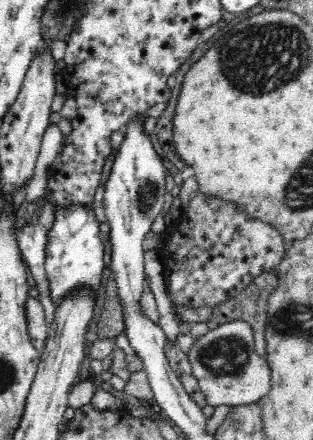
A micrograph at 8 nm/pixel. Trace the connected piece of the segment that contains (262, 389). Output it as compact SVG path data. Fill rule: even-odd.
M232 320L220 324L218 328L209 329L200 340L194 342L187 353L192 365L194 376L198 379L201 391L206 395L207 404L230 407L257 402L268 394L272 384L271 368L266 354L262 355L255 349L254 331L252 325L246 320Z

